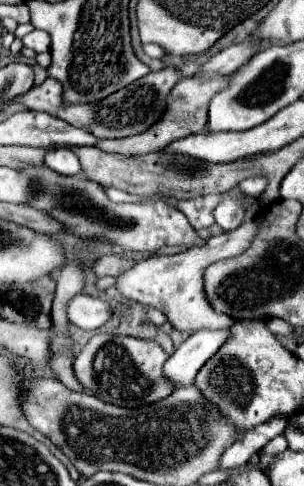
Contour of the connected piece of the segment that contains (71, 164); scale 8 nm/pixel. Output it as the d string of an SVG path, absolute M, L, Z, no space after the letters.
M54 149L54 151L50 151L46 155L44 163L52 171L56 171L58 175L78 175L80 173L80 161L68 149Z

